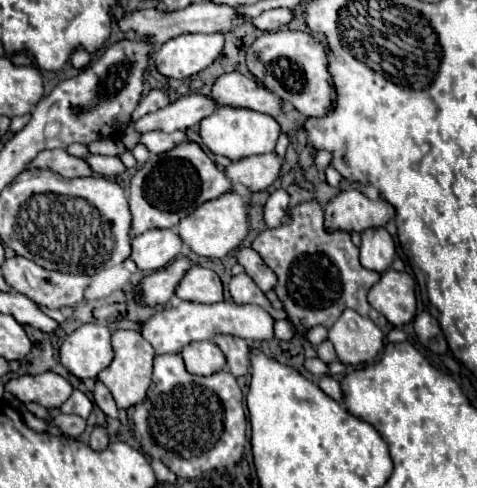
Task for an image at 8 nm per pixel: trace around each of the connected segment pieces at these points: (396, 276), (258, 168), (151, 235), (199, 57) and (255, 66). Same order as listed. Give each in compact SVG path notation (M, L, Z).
M388 268L376 286L368 292L368 302L386 316L396 328L410 322L416 314L416 294L414 280L406 272L396 272Z
M268 152L262 156L248 156L242 158L226 168L226 176L232 182L242 182L248 190L258 192L268 188L280 178L284 158L280 158L276 152Z
M170 228L148 230L132 238L132 260L144 272L154 272L170 264L182 250L180 236Z
M180 34L162 44L156 68L166 78L188 78L208 68L222 52L222 34Z
M282 28L278 32L264 32L246 52L248 70L282 100L294 104L294 108L310 118L326 116L336 102L332 74L328 70L326 48L318 38L308 32L296 32Z

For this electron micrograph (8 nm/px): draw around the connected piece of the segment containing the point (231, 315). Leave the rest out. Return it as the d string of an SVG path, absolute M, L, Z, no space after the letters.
M180 302L176 308L166 308L144 322L142 336L154 346L156 354L180 352L186 344L194 340L212 340L214 334L230 334L244 340L272 340L274 338L274 318L256 304L234 304L234 302Z

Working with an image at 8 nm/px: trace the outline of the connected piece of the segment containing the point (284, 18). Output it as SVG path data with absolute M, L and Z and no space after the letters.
M276 8L276 10L266 10L258 18L252 20L252 24L260 30L278 30L286 24L290 24L294 18L294 12L290 8Z

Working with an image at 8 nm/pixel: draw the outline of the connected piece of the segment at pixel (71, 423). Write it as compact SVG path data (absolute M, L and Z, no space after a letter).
M60 414L54 418L54 424L70 438L80 438L80 434L86 430L86 420L76 414Z

